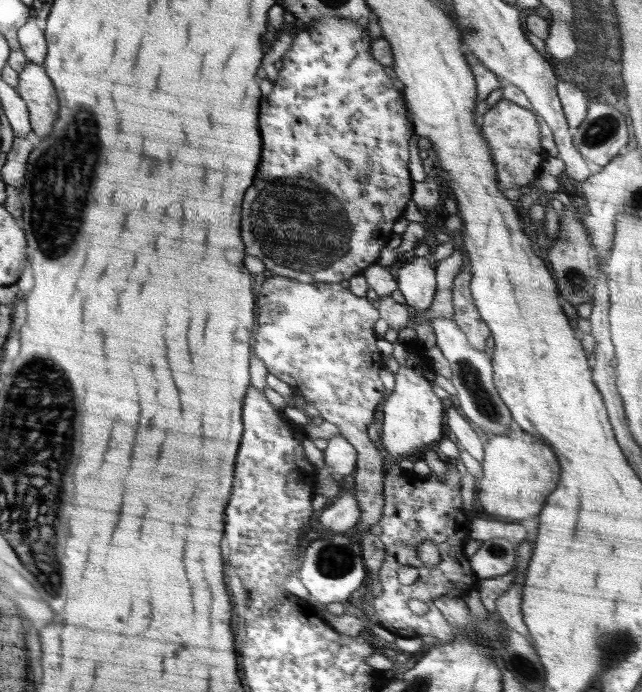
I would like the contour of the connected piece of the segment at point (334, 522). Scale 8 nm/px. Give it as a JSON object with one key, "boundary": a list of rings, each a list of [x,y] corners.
{"boundary":[[[344,493],[334,503],[329,503],[321,510],[320,527],[329,528],[336,533],[351,533],[360,520],[360,507],[354,494]]]}

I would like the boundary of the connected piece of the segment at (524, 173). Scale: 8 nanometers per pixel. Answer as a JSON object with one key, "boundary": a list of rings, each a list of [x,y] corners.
{"boundary":[[[502,98],[490,107],[480,121],[484,140],[488,142],[489,150],[492,152],[497,188],[518,190],[531,186],[546,158],[540,144],[538,118],[530,110]]]}

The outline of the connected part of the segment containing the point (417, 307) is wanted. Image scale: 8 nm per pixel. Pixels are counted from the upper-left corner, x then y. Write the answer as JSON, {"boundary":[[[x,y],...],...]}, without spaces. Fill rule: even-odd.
{"boundary":[[[414,257],[404,266],[398,268],[398,290],[402,292],[406,299],[406,306],[412,313],[426,311],[431,305],[434,299],[434,293],[436,293],[436,271],[426,257]]]}

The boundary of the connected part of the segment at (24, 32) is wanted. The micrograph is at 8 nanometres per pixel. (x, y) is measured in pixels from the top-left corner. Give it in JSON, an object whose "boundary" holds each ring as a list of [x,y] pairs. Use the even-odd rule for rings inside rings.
{"boundary":[[[31,14],[26,23],[17,30],[17,39],[27,62],[44,64],[48,44],[45,32],[38,26],[34,15]]]}

